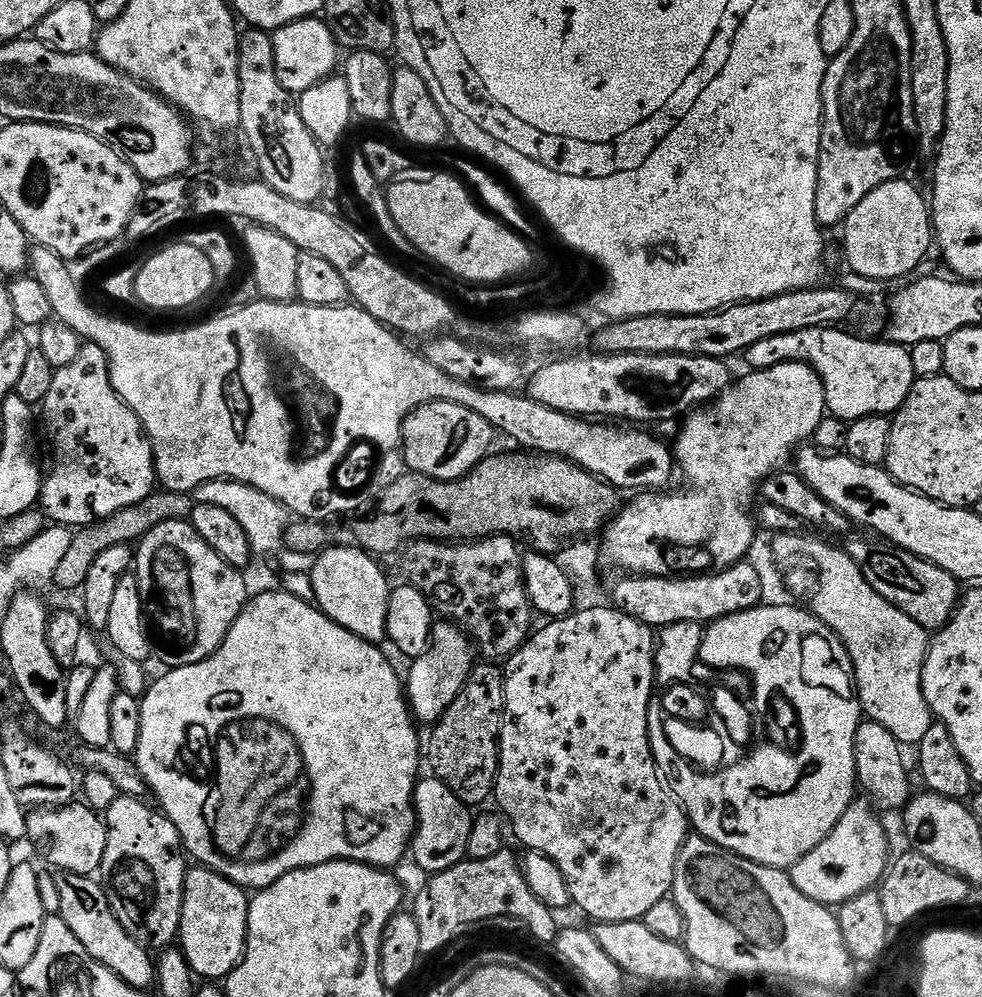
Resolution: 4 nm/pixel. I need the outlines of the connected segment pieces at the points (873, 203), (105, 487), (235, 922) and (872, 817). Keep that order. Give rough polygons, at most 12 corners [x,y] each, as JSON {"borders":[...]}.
{"borders":[[[908,181],[866,194],[842,225],[868,280],[911,277],[934,248],[929,201]],[[85,343],[42,405],[39,507],[92,526],[157,487],[152,444]],[[203,866],[184,877],[178,947],[223,981],[248,937],[245,889]],[[853,801],[790,869],[834,908],[883,881],[890,860],[877,811]]]}

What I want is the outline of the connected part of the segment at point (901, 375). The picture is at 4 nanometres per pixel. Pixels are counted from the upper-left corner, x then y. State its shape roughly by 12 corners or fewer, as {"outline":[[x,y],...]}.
{"outline":[[839,327],[746,349],[748,368],[796,360],[851,422],[895,414],[916,383],[903,344]]}

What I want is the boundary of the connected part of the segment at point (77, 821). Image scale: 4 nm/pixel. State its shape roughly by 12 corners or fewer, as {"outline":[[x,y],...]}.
{"outline":[[87,804],[27,813],[48,866],[99,873],[108,825]]}

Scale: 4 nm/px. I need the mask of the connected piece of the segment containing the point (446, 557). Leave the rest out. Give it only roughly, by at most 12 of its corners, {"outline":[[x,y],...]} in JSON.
{"outline":[[510,536],[414,540],[407,583],[484,652],[533,631]]}

